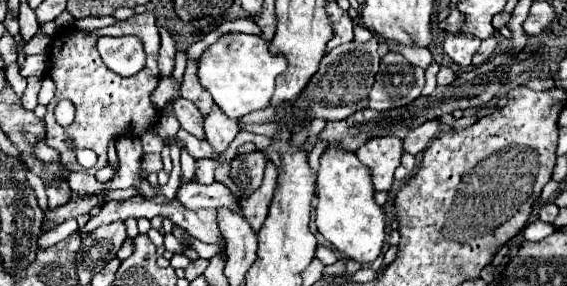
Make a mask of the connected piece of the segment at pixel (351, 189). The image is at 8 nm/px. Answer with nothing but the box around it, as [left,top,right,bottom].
[315,145,385,263]

